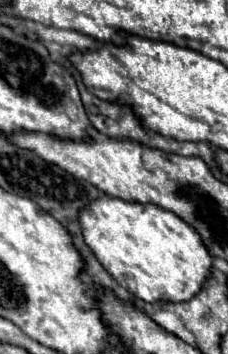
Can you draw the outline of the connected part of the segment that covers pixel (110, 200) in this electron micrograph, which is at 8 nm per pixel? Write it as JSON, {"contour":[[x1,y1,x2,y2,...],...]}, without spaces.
{"contour":[[100,195,78,211,78,223,84,243,100,265,120,287,146,303,186,301,198,293,202,279,210,275,212,257,202,247,198,233,172,211,158,205]]}

